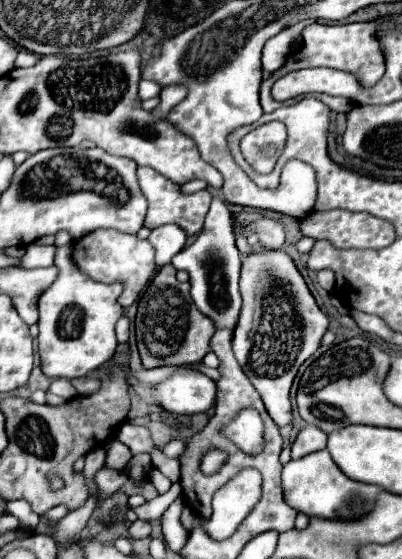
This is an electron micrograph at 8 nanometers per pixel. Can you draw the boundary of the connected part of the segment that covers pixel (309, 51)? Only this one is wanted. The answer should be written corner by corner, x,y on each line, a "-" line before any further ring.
356,22
356,24
338,24
338,26
324,26
324,24
310,24
302,32
302,44
294,50
294,54
288,56
286,64
276,70
268,80
260,86
260,104
264,110
276,110
278,102
272,100
270,88
272,84
288,72
310,67
330,66
340,68
356,76
356,80
364,86
372,86
378,82
378,78
384,74
384,56
380,52
378,44
378,22

